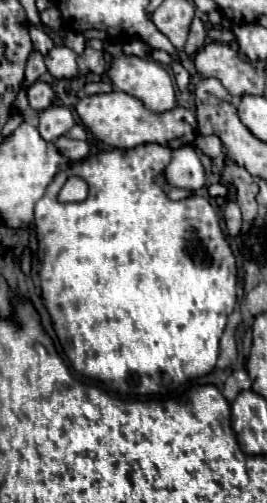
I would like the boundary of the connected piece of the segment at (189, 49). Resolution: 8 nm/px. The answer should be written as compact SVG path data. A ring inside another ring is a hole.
M195 17L193 23L191 23L191 31L189 31L189 39L187 39L187 45L185 45L185 53L187 55L195 55L195 51L203 47L205 37L207 37L207 31L203 27L203 21L199 17Z

